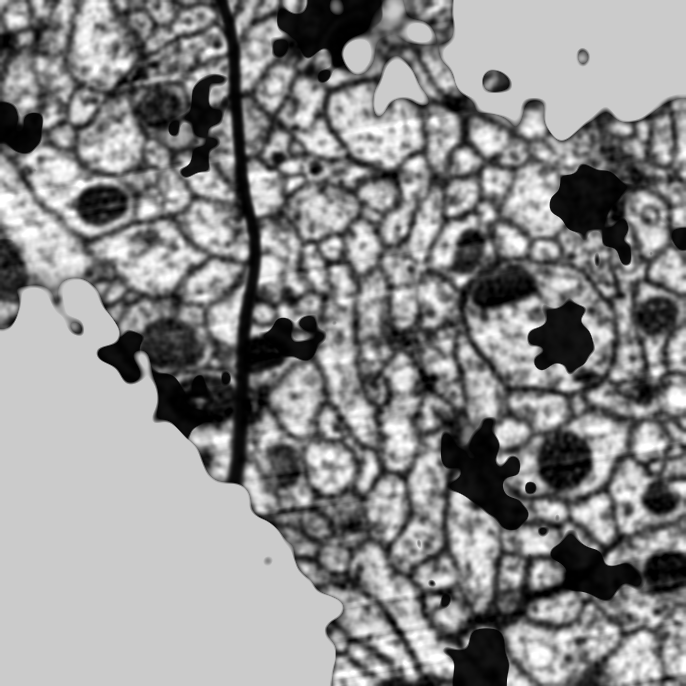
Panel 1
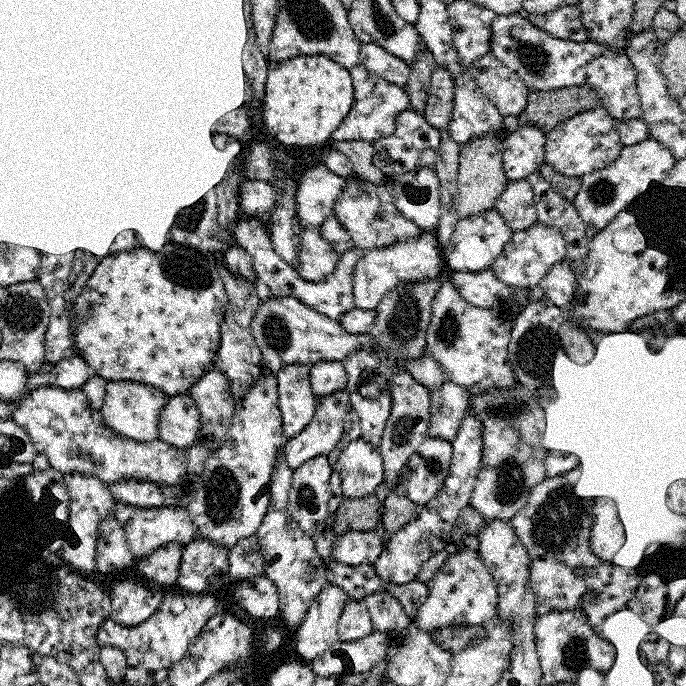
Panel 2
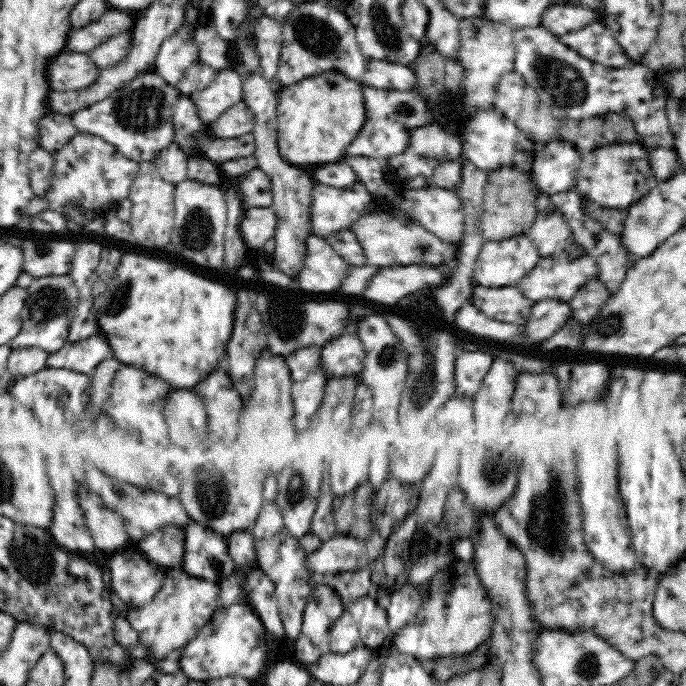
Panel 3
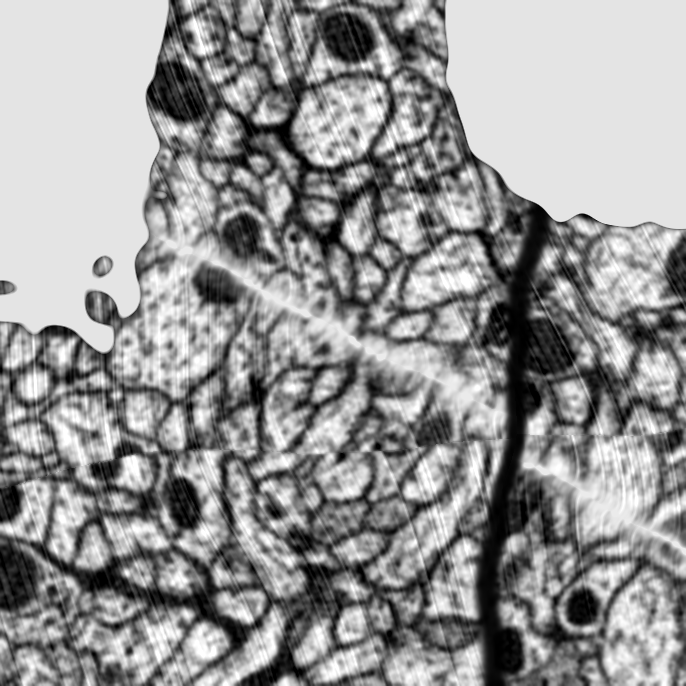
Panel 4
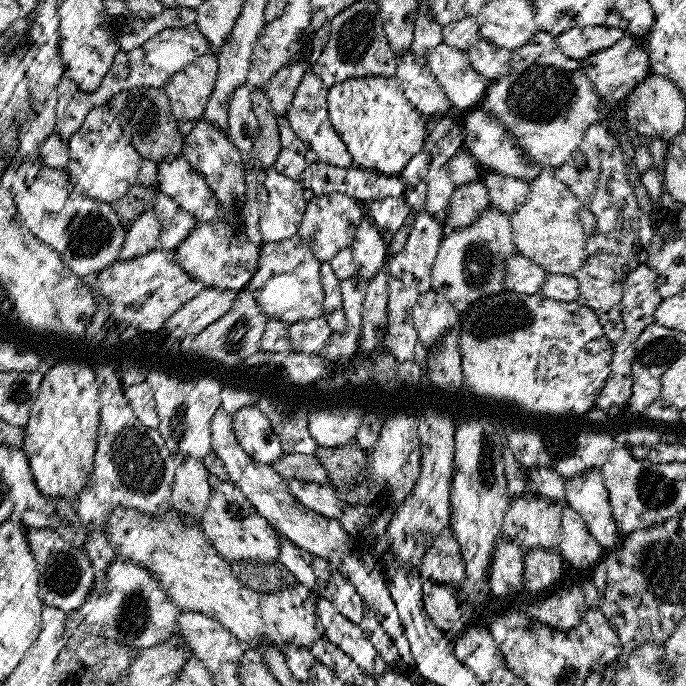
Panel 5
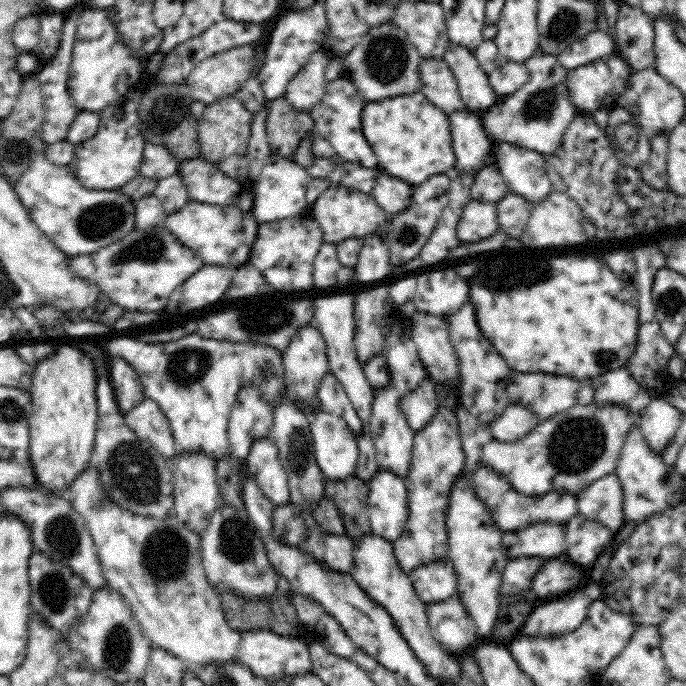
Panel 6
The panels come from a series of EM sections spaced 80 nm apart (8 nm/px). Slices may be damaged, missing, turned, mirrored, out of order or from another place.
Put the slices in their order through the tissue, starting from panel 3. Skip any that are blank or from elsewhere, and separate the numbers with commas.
3, 2, 4, 5, 1, 6

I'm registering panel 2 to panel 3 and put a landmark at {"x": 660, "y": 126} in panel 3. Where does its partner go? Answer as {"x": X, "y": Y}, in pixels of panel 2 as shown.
{"x": 632, "y": 97}

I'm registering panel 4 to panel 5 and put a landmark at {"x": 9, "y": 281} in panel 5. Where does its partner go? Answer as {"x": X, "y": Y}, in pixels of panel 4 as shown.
{"x": 672, "y": 239}

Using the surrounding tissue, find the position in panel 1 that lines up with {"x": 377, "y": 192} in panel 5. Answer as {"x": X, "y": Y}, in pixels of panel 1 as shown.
{"x": 371, "y": 182}

